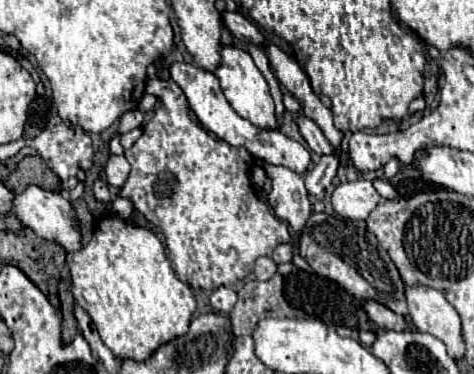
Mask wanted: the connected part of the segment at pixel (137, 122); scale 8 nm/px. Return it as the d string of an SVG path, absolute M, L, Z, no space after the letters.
M132 110L132 112L128 112L128 114L124 114L122 118L120 118L120 124L118 124L118 132L120 134L126 134L126 132L130 132L132 128L138 128L138 126L142 126L142 112L140 110Z

